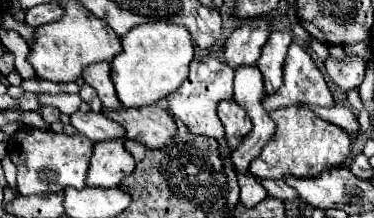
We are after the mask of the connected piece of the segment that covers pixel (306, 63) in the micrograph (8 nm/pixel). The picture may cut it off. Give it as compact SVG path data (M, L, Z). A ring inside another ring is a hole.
M292 42L288 48L288 56L284 62L284 84L274 94L266 94L262 98L262 106L266 110L282 108L282 106L316 106L330 108L334 106L330 88L310 58L310 54L298 44Z

